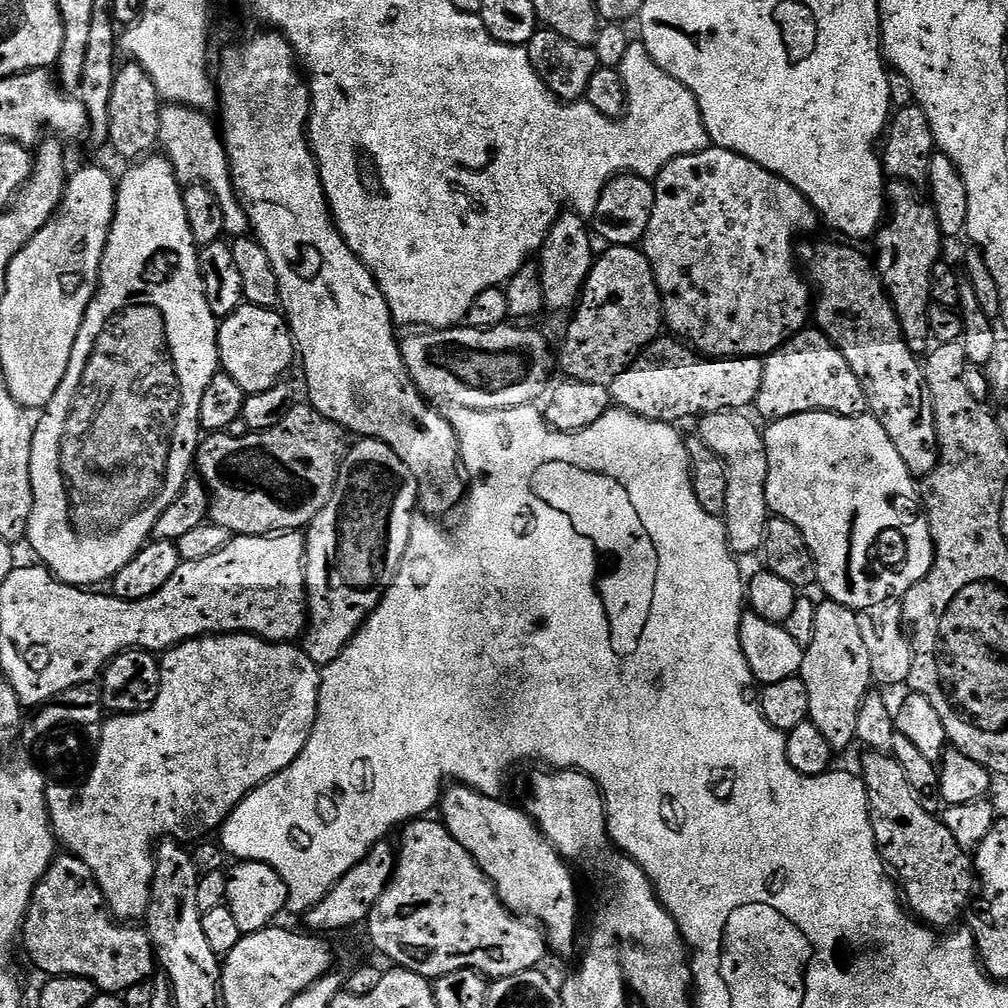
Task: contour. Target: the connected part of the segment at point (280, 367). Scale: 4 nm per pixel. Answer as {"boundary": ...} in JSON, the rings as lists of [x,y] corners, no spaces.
{"boundary":[[[247,302],[240,305],[238,310],[234,310],[229,316],[223,317],[219,321],[218,327],[218,350],[220,351],[220,366],[223,372],[246,394],[269,391],[275,384],[283,381],[286,374],[284,371],[291,366],[292,360],[297,359],[296,341],[292,338],[292,332],[288,329],[288,321],[284,319],[279,311],[270,308],[259,308]]]}

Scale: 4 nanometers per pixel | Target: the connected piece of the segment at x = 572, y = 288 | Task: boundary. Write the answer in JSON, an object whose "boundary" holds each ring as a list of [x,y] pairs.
{"boundary":[[[571,210],[561,212],[552,229],[548,231],[548,237],[544,239],[544,245],[538,253],[538,263],[544,307],[549,313],[568,314],[575,309],[594,263],[592,240],[594,241],[594,236],[590,231],[589,221]]]}

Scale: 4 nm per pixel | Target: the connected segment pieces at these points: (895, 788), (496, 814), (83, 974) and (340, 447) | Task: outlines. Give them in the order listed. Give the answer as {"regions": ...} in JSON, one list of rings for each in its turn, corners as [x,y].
{"regions":[[[[871,750],[863,754],[865,756],[860,760],[858,772],[866,786],[870,822],[874,826],[874,838],[880,856],[894,873],[907,907],[931,927],[937,930],[951,929],[957,923],[955,920],[959,918],[960,911],[974,900],[974,893],[978,888],[973,857],[963,852],[958,842],[954,842],[954,834],[946,830],[944,821],[939,815],[922,810],[920,796],[914,794],[914,786],[910,786],[910,778],[906,778],[906,770],[898,766],[892,755]]],[[[452,786],[443,793],[438,812],[450,834],[458,838],[458,843],[491,880],[504,905],[511,912],[531,918],[542,926],[549,949],[560,956],[568,956],[575,948],[577,951],[576,927],[580,924],[580,896],[576,893],[573,869],[560,857],[556,847],[549,844],[539,824],[520,808],[513,808],[504,798],[487,796],[473,788]]],[[[57,855],[46,874],[36,883],[32,892],[30,906],[24,915],[22,940],[24,948],[32,959],[32,964],[45,977],[77,976],[94,982],[94,986],[104,994],[122,994],[130,986],[151,981],[158,968],[152,940],[143,927],[121,922],[108,911],[102,890],[96,881],[96,875],[77,856]]],[[[300,402],[280,425],[244,438],[208,434],[196,450],[195,467],[208,488],[210,520],[238,536],[271,536],[307,529],[330,502],[340,461],[346,451],[345,433],[307,402]]]]}

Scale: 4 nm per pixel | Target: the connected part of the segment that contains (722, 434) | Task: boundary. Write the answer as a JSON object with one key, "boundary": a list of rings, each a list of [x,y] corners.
{"boundary":[[[743,411],[710,412],[699,421],[700,439],[722,458],[726,466],[726,510],[722,517],[724,529],[728,532],[728,546],[733,553],[759,553],[764,546],[766,526],[770,519],[766,502],[766,474],[768,459],[764,445],[763,431],[747,420]]]}

